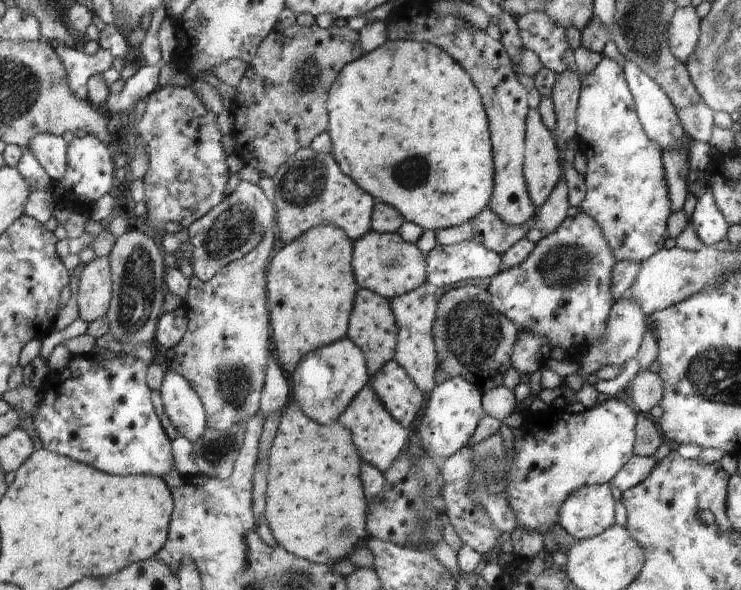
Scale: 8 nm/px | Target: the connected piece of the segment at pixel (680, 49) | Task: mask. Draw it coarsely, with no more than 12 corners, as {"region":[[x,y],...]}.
{"region":[[694,5],[680,7],[668,27],[671,51],[686,65],[701,35]]}

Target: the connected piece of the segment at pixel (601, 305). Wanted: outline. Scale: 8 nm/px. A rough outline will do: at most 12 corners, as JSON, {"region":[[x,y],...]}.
{"region":[[583,211],[491,277],[520,332],[580,361],[607,339],[611,244]]}

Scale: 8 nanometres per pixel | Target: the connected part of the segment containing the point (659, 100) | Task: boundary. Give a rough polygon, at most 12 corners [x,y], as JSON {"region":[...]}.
{"region":[[639,66],[624,72],[639,120],[661,150],[679,149],[685,130],[672,101]]}

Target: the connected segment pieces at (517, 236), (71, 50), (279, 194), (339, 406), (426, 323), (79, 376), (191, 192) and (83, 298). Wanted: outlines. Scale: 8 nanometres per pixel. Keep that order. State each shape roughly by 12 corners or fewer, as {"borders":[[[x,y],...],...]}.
{"borders":[[[492,210],[471,220],[471,240],[501,256],[535,228],[508,226]],[[83,47],[56,50],[74,92],[88,102],[93,76],[114,66],[102,47],[94,56]],[[300,148],[272,177],[279,238],[318,225],[352,240],[374,200],[331,153]],[[346,336],[302,358],[294,400],[330,426],[366,386]],[[424,288],[389,300],[399,321],[394,360],[425,395],[438,386],[432,327]],[[132,355],[74,356],[31,414],[43,448],[164,477],[172,440]],[[191,86],[152,93],[147,215],[187,229],[223,202],[216,114]],[[111,256],[84,268],[79,310],[90,325],[111,311]]]}

